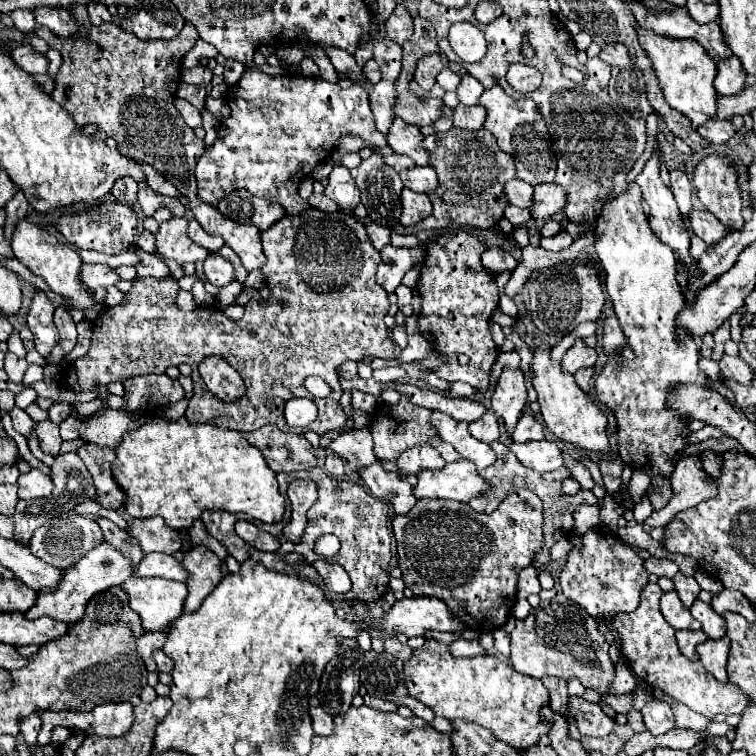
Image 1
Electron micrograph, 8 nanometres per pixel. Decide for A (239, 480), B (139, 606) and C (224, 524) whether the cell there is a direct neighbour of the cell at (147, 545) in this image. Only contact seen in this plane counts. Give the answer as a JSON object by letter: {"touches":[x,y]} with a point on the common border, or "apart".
{"A":{"touches":[157,515]},"B":"apart","C":"apart"}

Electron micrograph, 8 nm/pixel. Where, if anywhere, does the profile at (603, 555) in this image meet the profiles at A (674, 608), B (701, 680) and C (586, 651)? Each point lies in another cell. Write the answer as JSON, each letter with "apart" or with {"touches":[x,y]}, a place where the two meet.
{"A":"apart","B":{"touches":[638,603]},"C":{"touches":[588,615]}}

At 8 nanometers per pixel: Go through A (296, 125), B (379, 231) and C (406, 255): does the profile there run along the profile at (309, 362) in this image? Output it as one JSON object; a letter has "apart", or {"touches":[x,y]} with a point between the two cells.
{"A":{"touches":[298,213]},"B":{"touches":[370,239]},"C":{"touches":[375,275]}}

